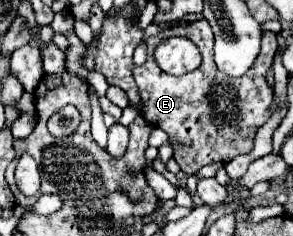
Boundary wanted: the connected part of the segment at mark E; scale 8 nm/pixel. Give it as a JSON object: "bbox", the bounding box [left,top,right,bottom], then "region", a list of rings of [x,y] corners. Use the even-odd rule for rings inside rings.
{"bbox":[133,23,277,175],"region":[[[191,23],[185,27],[175,27],[165,33],[159,33],[147,39],[149,57],[141,67],[133,69],[135,83],[139,87],[143,117],[153,125],[163,129],[169,135],[173,147],[173,159],[179,163],[181,171],[187,175],[197,173],[201,167],[211,163],[229,163],[235,155],[249,153],[257,129],[271,117],[269,105],[273,99],[273,89],[267,85],[265,75],[273,57],[277,53],[277,35],[271,31],[263,33],[261,53],[255,65],[239,79],[219,73],[213,61],[213,31],[209,23]],[[181,35],[191,39],[201,51],[201,65],[185,73],[183,77],[173,77],[163,73],[155,61],[157,41],[163,37]]]}

